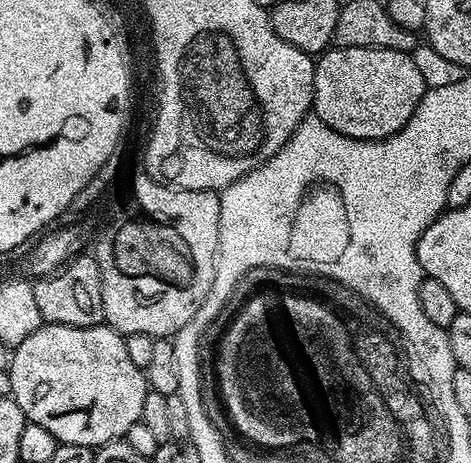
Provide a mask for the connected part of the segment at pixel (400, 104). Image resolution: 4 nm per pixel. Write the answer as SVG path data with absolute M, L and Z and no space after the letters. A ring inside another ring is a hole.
M329 47L315 61L314 115L355 140L384 140L410 122L426 87L411 55L385 48Z

